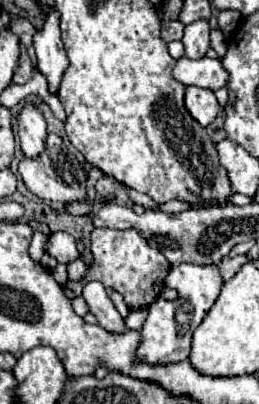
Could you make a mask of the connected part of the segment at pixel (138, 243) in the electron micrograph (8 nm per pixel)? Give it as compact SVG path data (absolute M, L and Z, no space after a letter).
M94 229L90 235L90 251L92 263L86 267L86 275L80 281L68 281L64 285L64 293L68 299L76 299L78 295L82 295L86 283L100 281L104 287L118 291L126 299L128 309L144 309L156 301L170 271L170 263L162 255L162 251L152 249L136 229Z

